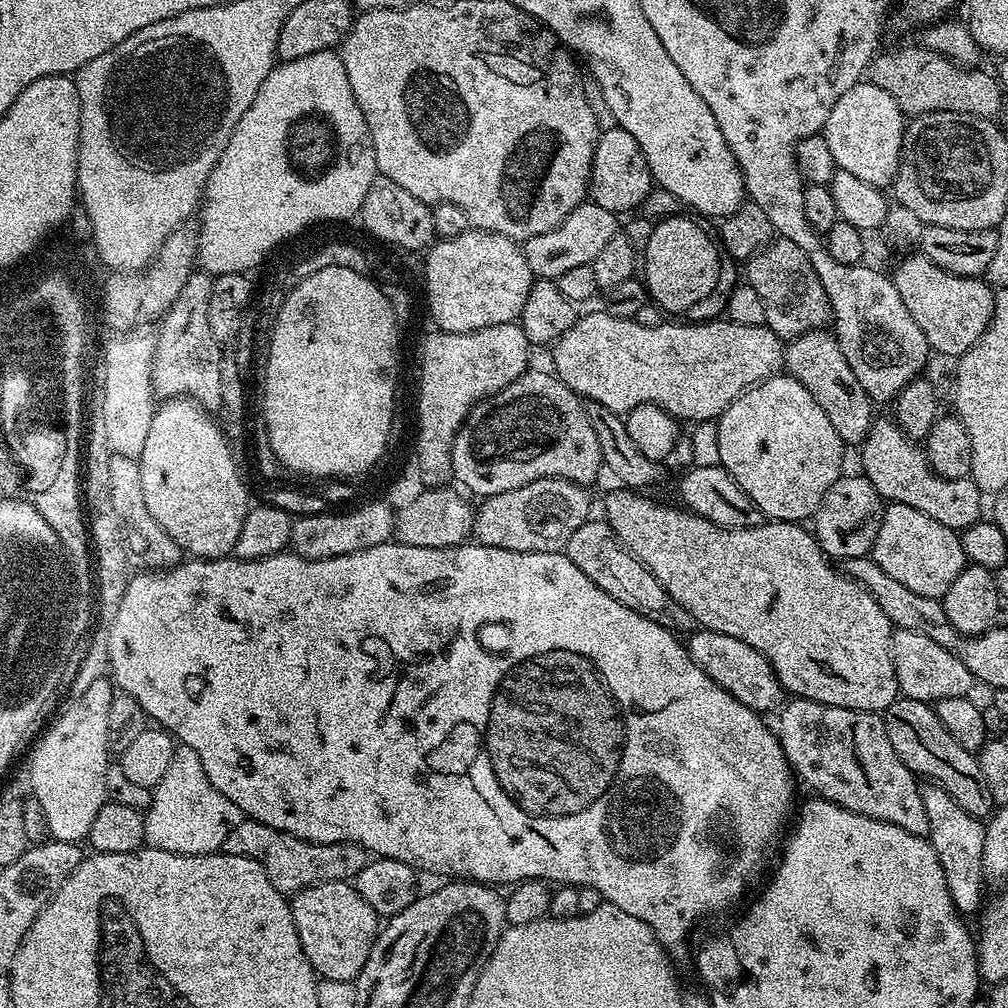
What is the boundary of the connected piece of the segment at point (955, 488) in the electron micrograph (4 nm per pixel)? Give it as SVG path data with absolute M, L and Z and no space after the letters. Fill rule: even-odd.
M877 419L864 443L859 445L862 475L878 490L885 501L914 506L922 514L930 514L934 522L957 530L968 528L982 519L980 500L982 493L970 478L947 480L928 464L928 453L917 441L908 439L899 425L891 419Z

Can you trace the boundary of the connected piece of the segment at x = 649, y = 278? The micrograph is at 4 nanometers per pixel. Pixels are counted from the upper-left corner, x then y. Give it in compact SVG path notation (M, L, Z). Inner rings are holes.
M668 216L650 232L651 228L642 244L642 283L647 295L664 314L688 312L715 290L720 280L721 249L702 225L684 216Z

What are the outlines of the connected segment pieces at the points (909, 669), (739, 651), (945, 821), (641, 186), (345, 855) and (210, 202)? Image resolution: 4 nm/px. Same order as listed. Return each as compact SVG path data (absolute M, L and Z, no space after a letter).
M905 628L895 629L892 634L892 657L901 697L935 702L942 698L958 698L971 693L972 684L974 685L972 672L966 670L964 663L950 654L950 650L938 646L938 642L923 634L914 634L914 630Z
M700 628L689 635L686 647L695 664L732 697L737 698L738 702L742 702L742 706L761 714L768 714L772 707L775 709L785 699L785 690L768 659L758 654L754 646L746 646L746 642L742 642L741 639L731 638L720 631Z
M924 782L920 784L922 806L926 806L928 819L927 839L938 854L938 862L942 862L942 874L946 874L946 886L950 890L950 898L954 902L961 917L975 917L985 903L983 888L986 887L984 867L982 866L982 846L984 845L983 819L971 816L946 790L937 784Z
M619 126L601 131L594 146L592 173L588 176L588 196L591 203L602 206L602 210L623 214L638 207L651 194L652 188L654 189L652 172L632 135Z
M247 818L241 819L240 824L234 826L230 834L226 834L223 851L230 856L245 856L258 862L258 866L266 870L266 878L274 882L274 890L285 894L295 894L327 880L355 881L357 874L370 859L369 852L354 842L310 842L294 834L274 830L274 826L266 826L262 822Z
M339 51L306 54L306 58L294 58L277 63L266 78L266 82L262 82L254 102L250 102L250 110L246 110L238 126L234 126L234 134L230 134L214 170L211 171L209 180L212 184L208 184L206 207L204 207L204 232L200 236L199 267L213 278L222 274L245 273L244 264L252 264L252 260L260 260L260 252L264 252L264 248L268 248L272 240L281 240L284 236L288 236L292 228L300 228L300 224L308 220L316 220L316 216L330 216L334 222L341 222L347 216L355 217L377 175L372 135L366 118L354 98L354 90L350 90L350 78L346 78L346 66L342 66Z

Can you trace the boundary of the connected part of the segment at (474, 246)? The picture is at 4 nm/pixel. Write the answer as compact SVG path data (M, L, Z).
M469 230L458 238L437 239L426 255L422 288L428 291L428 308L439 331L477 332L519 321L534 277L517 241L497 232Z

